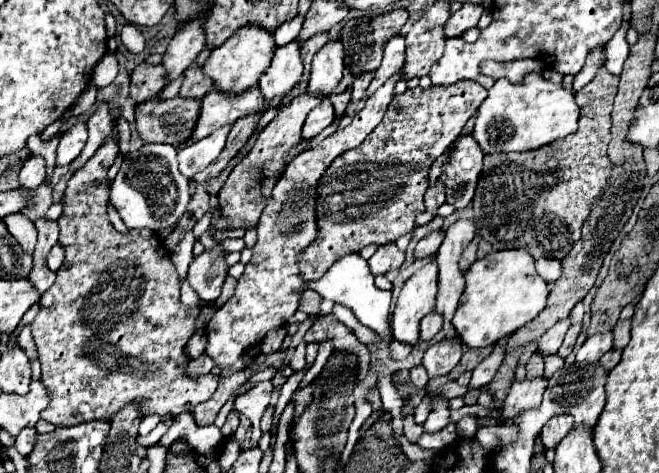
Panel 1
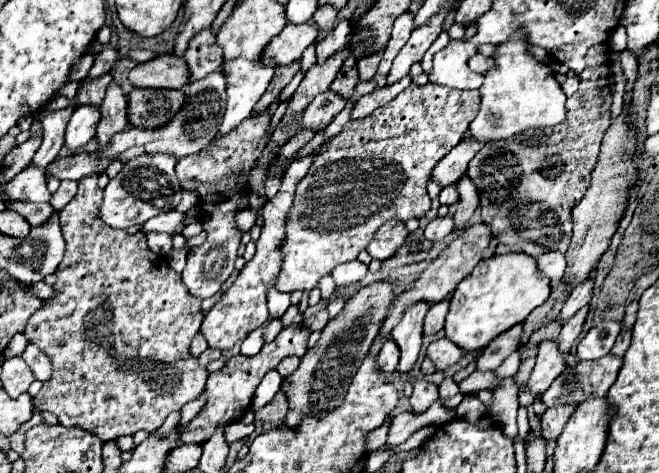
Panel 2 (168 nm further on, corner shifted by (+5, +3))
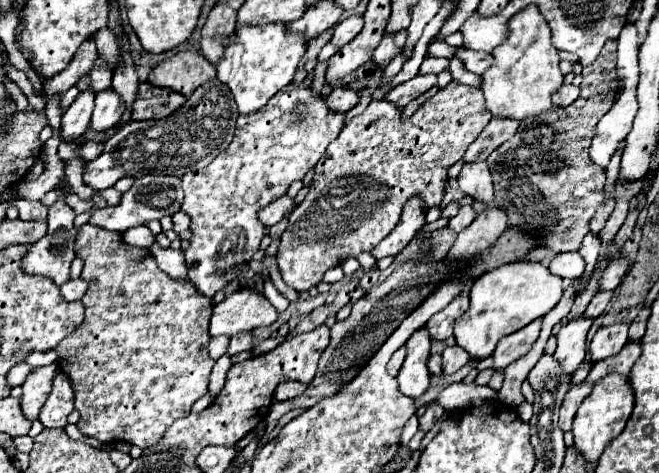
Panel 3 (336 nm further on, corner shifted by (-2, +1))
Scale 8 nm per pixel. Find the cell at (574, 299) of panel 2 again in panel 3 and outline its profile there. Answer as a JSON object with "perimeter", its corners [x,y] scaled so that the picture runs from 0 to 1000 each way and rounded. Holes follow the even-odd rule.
{"perimeter":[[[942,541],[933,545],[933,550],[921,562],[921,571],[918,571],[915,588],[912,588],[912,609],[909,609],[909,617],[915,617],[915,613],[933,613],[933,609],[942,600],[942,588],[951,579],[954,562],[958,562],[958,554],[954,554],[951,545],[942,545]]]}

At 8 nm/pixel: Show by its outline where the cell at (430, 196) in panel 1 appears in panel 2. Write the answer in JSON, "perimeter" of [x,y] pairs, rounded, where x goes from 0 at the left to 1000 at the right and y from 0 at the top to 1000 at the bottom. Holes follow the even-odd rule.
{"perimeter":[[[707,288],[695,309],[689,309],[656,359],[656,381],[665,393],[680,393],[686,385],[692,385],[695,376],[701,376],[707,368],[710,342],[722,330],[722,321],[731,313],[734,304],[716,296],[716,288]]]}

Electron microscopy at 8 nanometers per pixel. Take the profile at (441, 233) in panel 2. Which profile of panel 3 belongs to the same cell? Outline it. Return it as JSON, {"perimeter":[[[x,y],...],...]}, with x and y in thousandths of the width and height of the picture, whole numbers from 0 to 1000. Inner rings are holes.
{"perimeter":[[[703,431],[700,444],[697,444],[697,452],[681,465],[681,482],[697,495],[697,490],[706,486],[718,465],[721,465],[721,440],[718,440],[715,431]]]}

